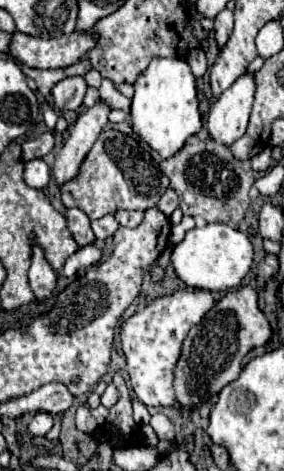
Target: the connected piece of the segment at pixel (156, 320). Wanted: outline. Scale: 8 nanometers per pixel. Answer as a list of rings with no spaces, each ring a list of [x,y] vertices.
[[[178,290],[170,296],[156,298],[142,312],[136,312],[122,326],[122,348],[128,360],[128,378],[134,396],[148,408],[174,406],[172,390],[172,366],[180,358],[180,346],[192,326],[196,326],[204,314],[216,304],[214,294],[208,290]]]

